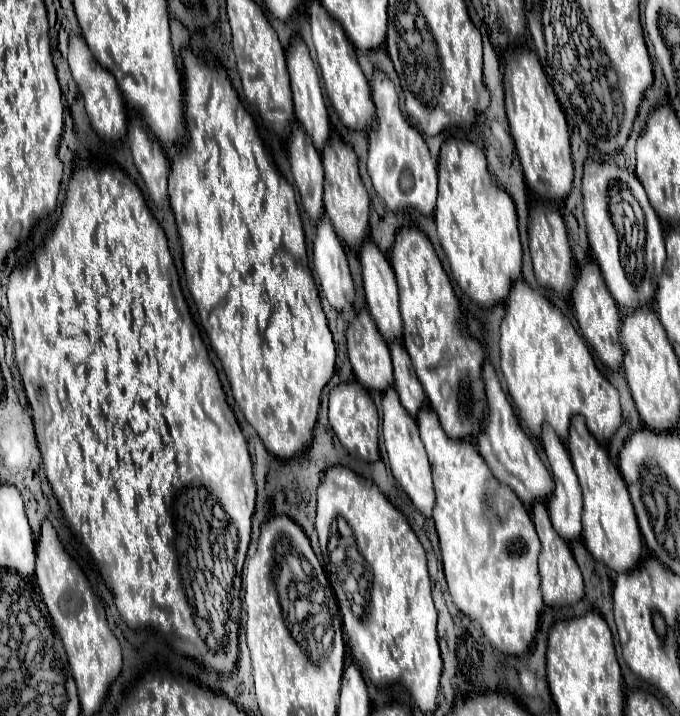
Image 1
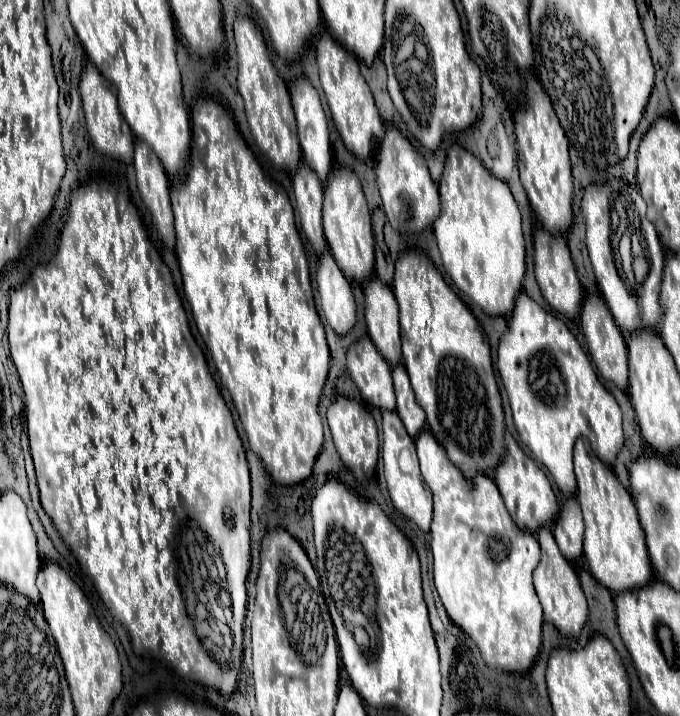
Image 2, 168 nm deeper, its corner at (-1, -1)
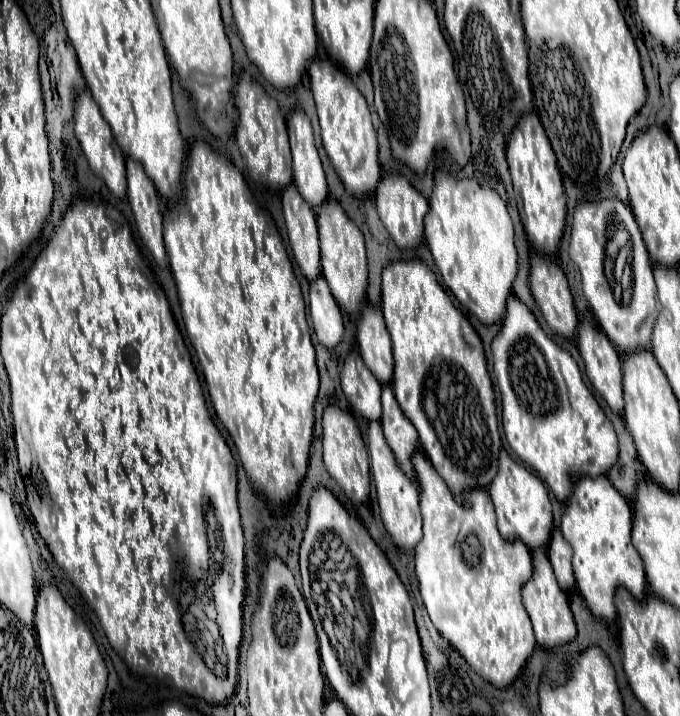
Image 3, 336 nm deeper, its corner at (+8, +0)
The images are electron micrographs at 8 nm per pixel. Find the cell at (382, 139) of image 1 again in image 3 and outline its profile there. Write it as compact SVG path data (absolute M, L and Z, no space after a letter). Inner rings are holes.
M383 172L381 182L375 188L373 200L383 226L387 228L387 232L399 248L415 248L423 240L423 218L429 210L429 202L419 190L411 186L411 182L405 176L393 176L389 172Z

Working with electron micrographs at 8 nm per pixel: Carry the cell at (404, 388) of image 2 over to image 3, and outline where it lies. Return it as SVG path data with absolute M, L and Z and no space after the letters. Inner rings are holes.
M391 384L383 386L381 400L383 400L381 424L383 424L387 444L391 446L397 462L407 472L407 476L411 476L415 480L415 472L411 466L411 456L419 446L415 426L411 426L411 422L407 422L407 418L403 418L403 412L399 410L399 404L395 402L395 394L393 394Z

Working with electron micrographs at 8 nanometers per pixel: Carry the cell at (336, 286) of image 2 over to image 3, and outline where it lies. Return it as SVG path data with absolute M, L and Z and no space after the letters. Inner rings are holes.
M319 276L311 282L309 312L311 312L313 328L315 328L319 342L327 348L335 348L341 342L345 328L343 328L341 308L335 302L323 276Z

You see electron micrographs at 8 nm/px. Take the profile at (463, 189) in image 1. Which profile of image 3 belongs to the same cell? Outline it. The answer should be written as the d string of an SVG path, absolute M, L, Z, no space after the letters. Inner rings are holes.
M447 170L435 172L433 196L429 198L429 214L425 218L425 240L433 254L435 266L443 276L445 286L455 298L475 314L483 324L495 324L505 314L505 304L517 274L517 252L513 244L513 224L505 200L491 188L483 188L475 180L457 180Z

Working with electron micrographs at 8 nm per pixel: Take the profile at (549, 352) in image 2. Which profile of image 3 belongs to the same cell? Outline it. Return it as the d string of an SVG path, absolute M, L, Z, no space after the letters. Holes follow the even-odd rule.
M515 296L507 300L503 328L491 342L491 350L493 350L493 372L497 378L497 386L501 390L501 408L503 408L501 422L507 442L511 450L539 474L539 478L549 486L555 498L559 502L565 502L571 496L571 484L577 474L579 476L607 474L617 460L617 436L611 420L605 416L595 396L589 392L573 356L561 346L557 346L545 334L533 312Z

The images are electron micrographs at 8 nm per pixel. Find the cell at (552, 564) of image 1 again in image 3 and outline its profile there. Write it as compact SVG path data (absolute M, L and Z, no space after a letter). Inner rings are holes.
M533 550L533 576L523 586L523 606L531 618L539 646L553 648L553 646L571 642L575 638L577 630L575 630L575 620L573 620L571 608L569 608L569 598L555 582L555 572L551 570L551 562L549 562L545 550Z

